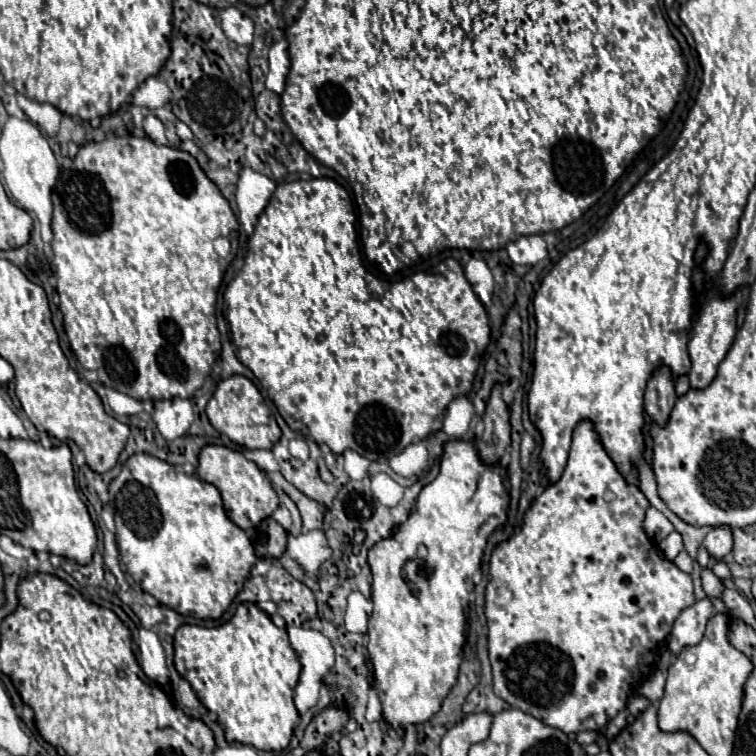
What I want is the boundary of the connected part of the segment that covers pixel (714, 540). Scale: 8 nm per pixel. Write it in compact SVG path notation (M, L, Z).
M714 527L704 539L704 547L708 549L708 553L718 559L728 555L732 551L732 545L734 545L734 537L730 527Z

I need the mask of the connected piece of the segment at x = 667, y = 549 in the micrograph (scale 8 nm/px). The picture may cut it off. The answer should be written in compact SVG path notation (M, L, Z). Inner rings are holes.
M670 533L668 537L663 539L658 544L659 550L668 560L673 561L676 558L676 555L684 549L684 543L682 543L682 537L680 533Z

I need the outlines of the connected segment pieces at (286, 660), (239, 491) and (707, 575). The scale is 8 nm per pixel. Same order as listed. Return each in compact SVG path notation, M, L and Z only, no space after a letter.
M240 603L230 621L218 627L182 625L174 635L174 665L178 673L192 685L206 709L218 715L226 731L226 741L238 741L262 751L282 751L288 747L294 725L300 715L294 705L294 685L300 677L300 661L288 641L284 627L276 627L268 613L254 603Z
M206 445L202 447L198 455L198 467L196 473L200 479L212 483L218 487L224 499L226 515L240 527L250 529L258 525L258 521L270 517L274 509L278 507L278 497L272 489L270 479L266 479L266 473L258 469L254 461L248 461L240 451L224 447L224 445Z
M708 567L702 569L702 587L704 587L704 591L706 591L708 597L722 599L722 595L724 595L724 585L722 585L722 581L720 581L720 579L712 573L712 569L708 569Z

